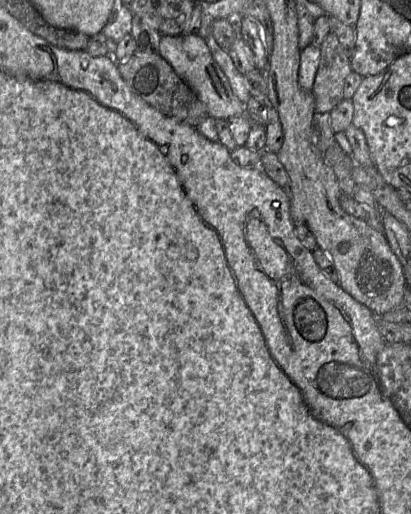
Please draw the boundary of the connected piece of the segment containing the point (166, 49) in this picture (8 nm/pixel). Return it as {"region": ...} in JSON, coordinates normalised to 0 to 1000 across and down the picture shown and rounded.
{"region":[[[397,68],[389,78],[387,107],[416,126],[426,142],[470,175],[484,195],[501,206],[511,228],[552,233],[569,226],[596,226],[611,233],[616,241],[623,241],[623,237],[601,220],[599,202],[586,198],[577,187],[569,185],[557,156],[518,115],[499,80],[484,68]]]}

